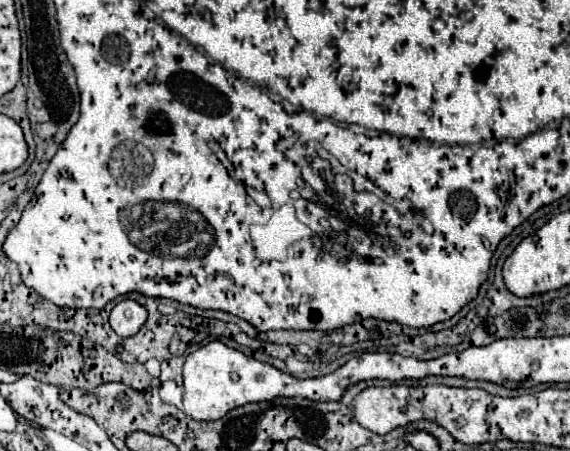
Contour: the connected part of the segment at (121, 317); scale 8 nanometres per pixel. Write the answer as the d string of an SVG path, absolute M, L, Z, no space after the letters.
M122 300L110 312L110 326L122 338L134 336L146 324L146 320L148 320L148 312L136 300Z

